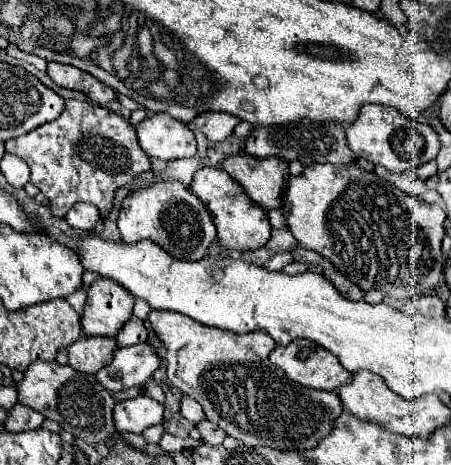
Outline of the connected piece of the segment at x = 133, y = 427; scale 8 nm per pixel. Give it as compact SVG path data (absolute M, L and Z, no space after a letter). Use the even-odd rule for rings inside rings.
M147 395L117 401L113 407L115 429L121 433L143 433L151 425L163 421L163 405Z

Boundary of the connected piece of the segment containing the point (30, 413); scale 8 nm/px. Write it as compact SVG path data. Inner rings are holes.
M15 403L9 411L7 411L7 419L5 419L5 429L11 431L11 433L19 433L19 431L31 431L31 429L37 429L41 427L43 423L43 415L39 415L37 411L21 405L21 403Z

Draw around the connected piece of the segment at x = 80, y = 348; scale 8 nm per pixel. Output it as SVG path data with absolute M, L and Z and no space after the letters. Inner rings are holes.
M81 335L71 347L69 347L69 365L81 373L95 373L101 367L109 365L113 361L113 351L117 349L117 341L115 337L87 337Z

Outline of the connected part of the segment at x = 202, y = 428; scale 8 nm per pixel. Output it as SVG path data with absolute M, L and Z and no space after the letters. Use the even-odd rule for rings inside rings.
M203 419L201 423L197 423L195 427L201 433L201 439L205 443L209 443L209 445L221 445L223 439L225 439L225 431L221 431L221 427L217 427L215 423L211 423L207 419Z

